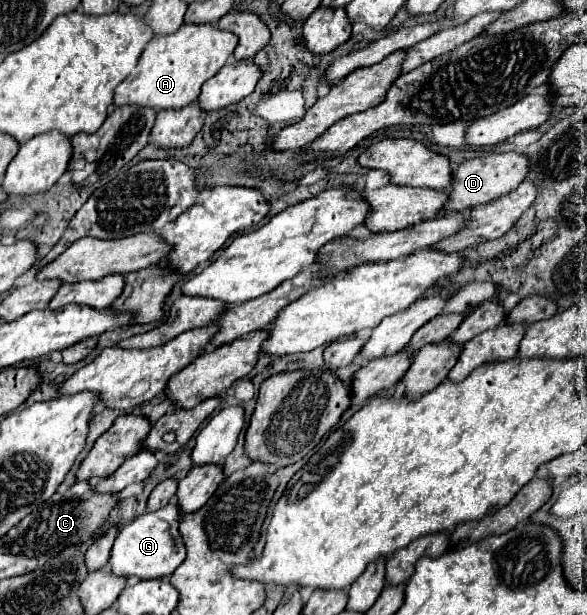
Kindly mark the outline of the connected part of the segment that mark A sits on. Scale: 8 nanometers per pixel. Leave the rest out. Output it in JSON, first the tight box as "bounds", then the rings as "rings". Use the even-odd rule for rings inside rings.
{"bounds":[115,24,237,110],"rings":[[[183,24],[177,32],[167,36],[155,36],[147,48],[143,50],[135,70],[115,88],[115,106],[119,104],[139,104],[139,106],[151,106],[157,110],[165,108],[183,108],[199,98],[201,86],[205,80],[215,76],[233,56],[233,50],[237,46],[237,36],[225,30],[219,30],[215,24]]]}

